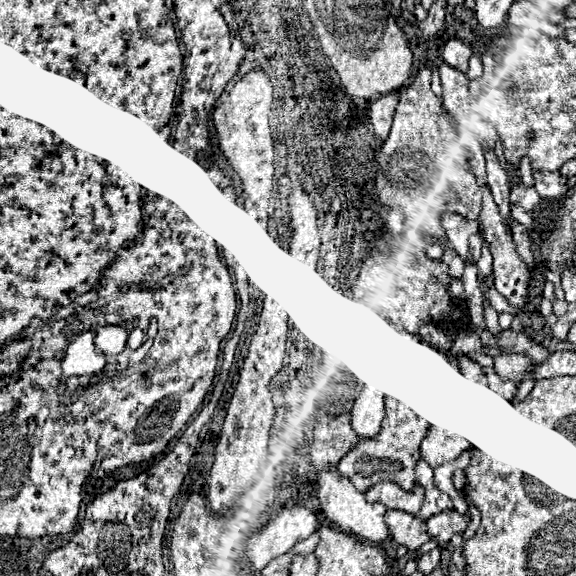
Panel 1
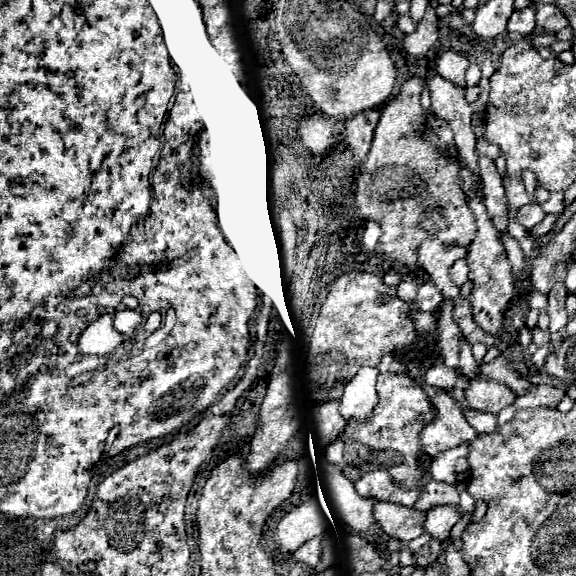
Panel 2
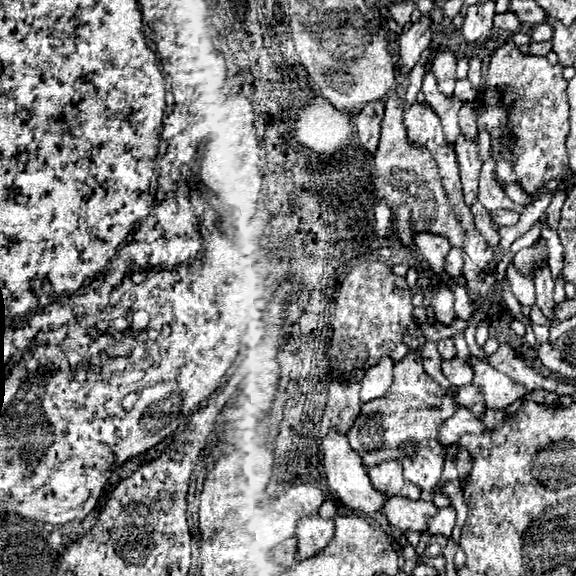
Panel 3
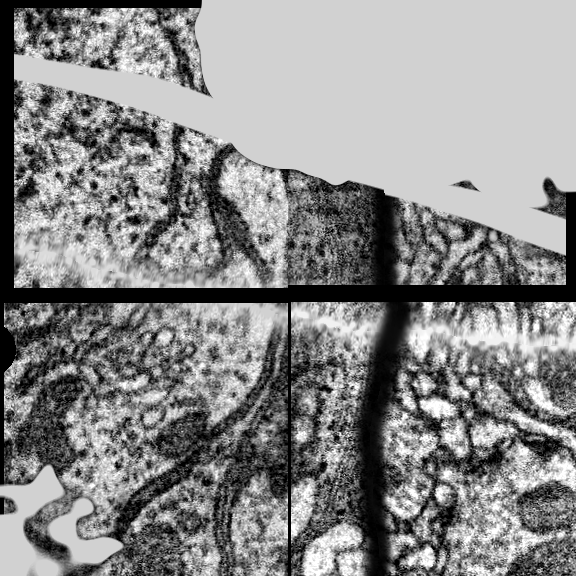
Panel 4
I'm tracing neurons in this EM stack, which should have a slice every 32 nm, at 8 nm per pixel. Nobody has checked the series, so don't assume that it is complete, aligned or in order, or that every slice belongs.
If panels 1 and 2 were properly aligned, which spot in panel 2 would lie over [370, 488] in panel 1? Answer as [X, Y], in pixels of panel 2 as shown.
[361, 479]

